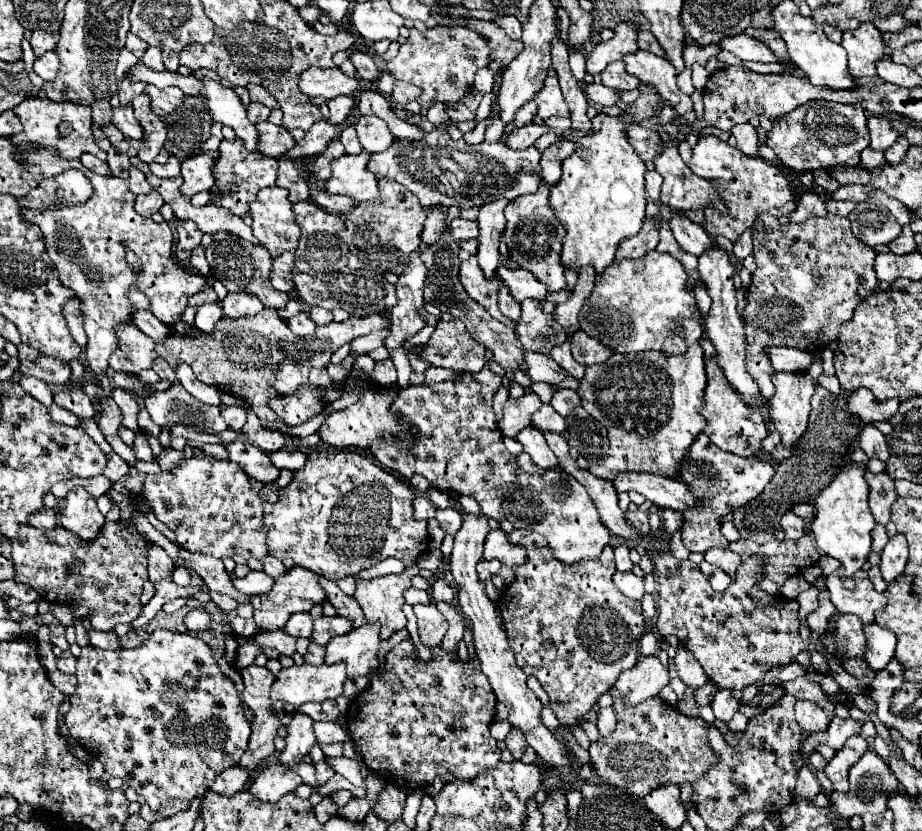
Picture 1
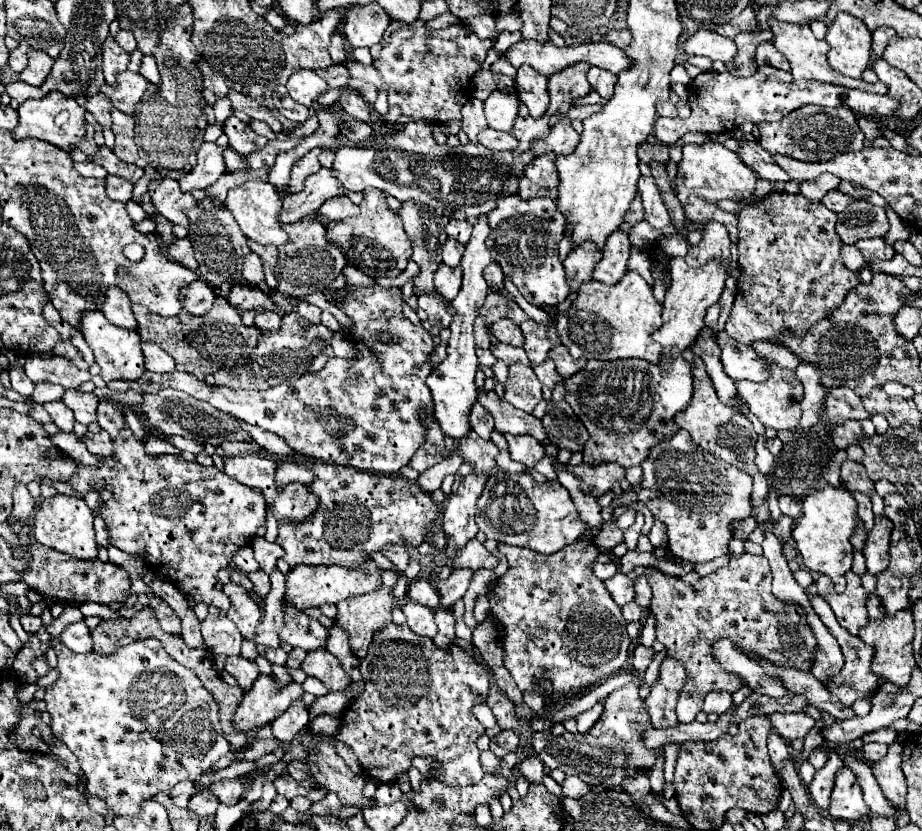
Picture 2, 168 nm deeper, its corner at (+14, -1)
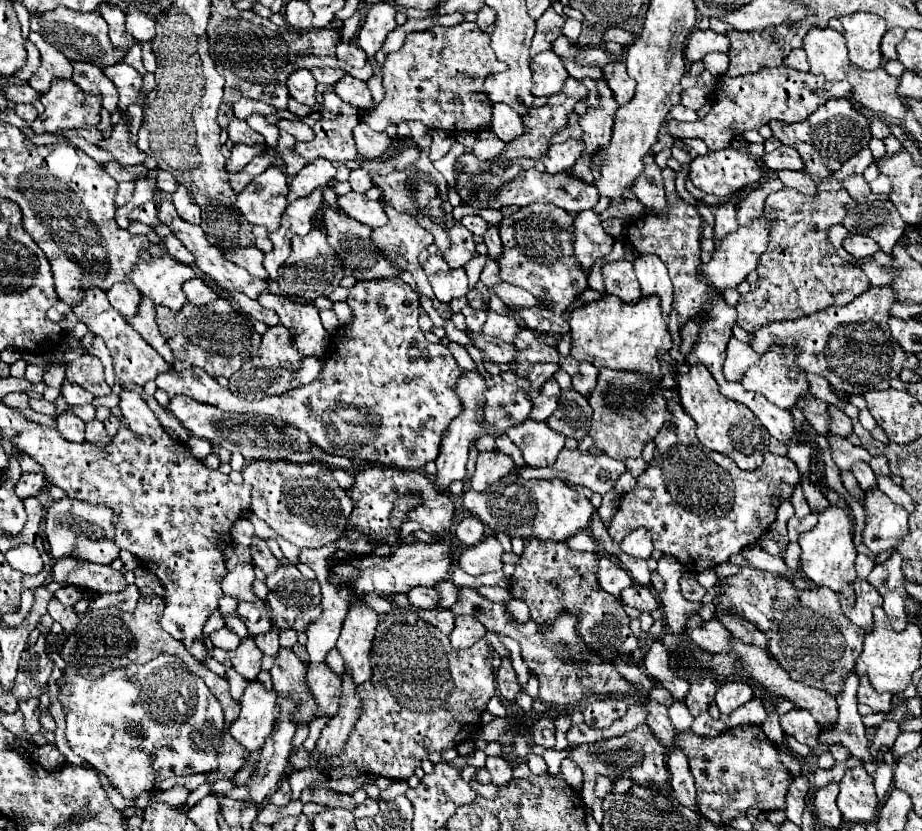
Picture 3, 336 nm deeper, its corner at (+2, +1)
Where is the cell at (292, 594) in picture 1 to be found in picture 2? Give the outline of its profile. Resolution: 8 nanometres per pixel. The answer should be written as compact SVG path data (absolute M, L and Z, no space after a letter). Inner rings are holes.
M372 560L364 562L356 570L348 570L342 566L294 566L286 574L286 594L284 604L292 604L292 608L318 608L320 604L338 604L354 594L366 594L380 588L380 570Z

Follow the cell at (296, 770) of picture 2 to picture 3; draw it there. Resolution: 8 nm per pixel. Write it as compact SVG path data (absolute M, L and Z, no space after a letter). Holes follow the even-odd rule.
M304 748L292 750L292 758L290 758L290 764L292 764L296 770L308 768L308 766L310 766L310 754L308 754Z

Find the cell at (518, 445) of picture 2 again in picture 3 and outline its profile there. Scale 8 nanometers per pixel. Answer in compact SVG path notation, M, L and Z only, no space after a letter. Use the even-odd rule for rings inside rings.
M522 422L506 432L506 436L522 450L528 466L552 466L564 448L566 436L552 430L546 422Z

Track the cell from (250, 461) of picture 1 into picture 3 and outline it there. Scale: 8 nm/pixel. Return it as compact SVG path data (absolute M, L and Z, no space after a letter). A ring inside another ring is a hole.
M250 462L242 470L244 482L252 486L252 512L262 518L278 536L298 548L320 548L344 536L352 498L338 486L326 464Z

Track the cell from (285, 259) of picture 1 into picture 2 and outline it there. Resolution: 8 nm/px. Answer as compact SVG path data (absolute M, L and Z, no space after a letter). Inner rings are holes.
M250 252L244 260L244 268L242 268L242 276L250 282L250 284L260 284L264 280L264 272L262 272L262 260L258 254Z

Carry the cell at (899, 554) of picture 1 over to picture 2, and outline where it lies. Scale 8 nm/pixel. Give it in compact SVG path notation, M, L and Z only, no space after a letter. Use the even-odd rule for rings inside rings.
M880 516L874 520L874 528L870 530L866 538L866 546L862 550L866 558L866 570L872 576L878 576L888 568L888 544L890 544L892 524L888 524L886 516Z

